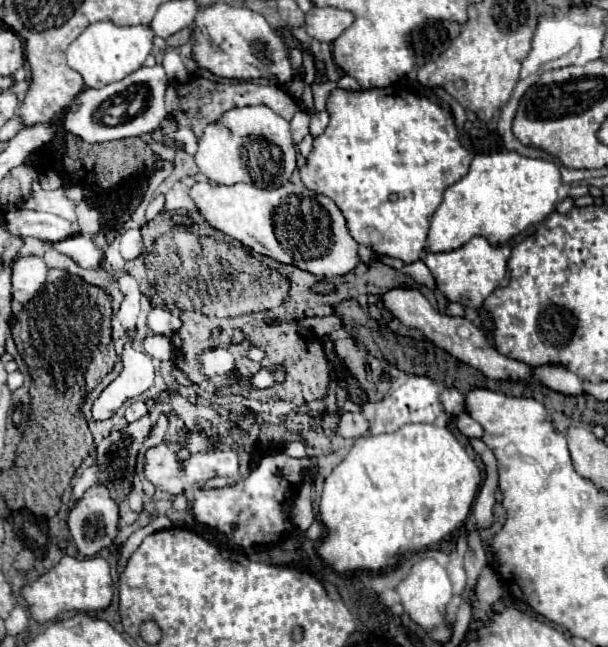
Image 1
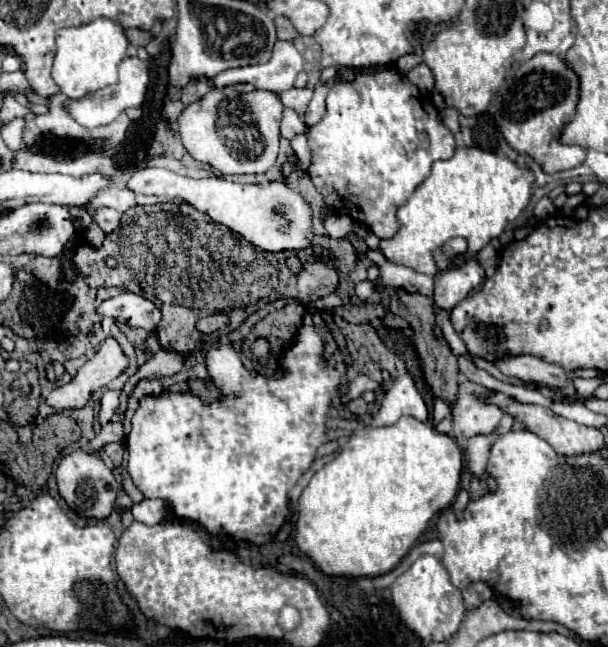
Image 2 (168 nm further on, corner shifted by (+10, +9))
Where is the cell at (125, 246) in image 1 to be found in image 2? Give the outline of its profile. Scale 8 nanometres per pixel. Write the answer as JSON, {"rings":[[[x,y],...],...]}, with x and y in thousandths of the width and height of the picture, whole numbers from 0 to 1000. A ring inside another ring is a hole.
{"rings":[[[168,321],[168,325],[161,325],[158,328],[158,343],[161,343],[161,349],[174,359],[174,362],[181,362],[181,359],[188,359],[194,349],[197,349],[197,337],[201,337],[201,328],[194,328],[194,325],[184,325],[184,321]]]}

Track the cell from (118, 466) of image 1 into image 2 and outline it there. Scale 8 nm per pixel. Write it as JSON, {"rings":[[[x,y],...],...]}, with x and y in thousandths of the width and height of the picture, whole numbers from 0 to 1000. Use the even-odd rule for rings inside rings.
{"rings":[[[260,541],[250,553],[250,560],[240,560],[237,566],[227,569],[227,575],[207,590],[207,597],[197,606],[197,631],[191,637],[191,643],[184,646],[184,652],[194,652],[204,646],[204,637],[211,631],[211,615],[217,609],[217,603],[227,597],[230,587],[257,587],[266,581],[286,581],[289,575],[299,572],[299,566],[306,563],[303,550],[296,547],[283,547],[276,541]]]}

